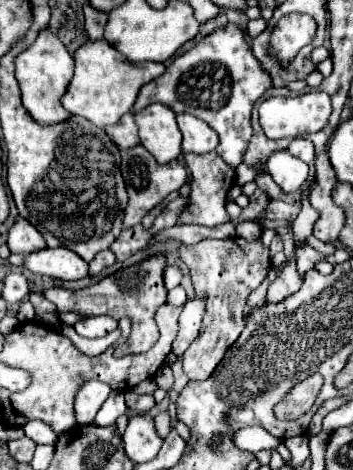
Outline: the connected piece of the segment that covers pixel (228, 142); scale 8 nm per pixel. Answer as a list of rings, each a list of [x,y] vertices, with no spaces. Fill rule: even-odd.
[[[226,25],[204,37],[184,55],[176,57],[158,79],[146,83],[132,107],[132,113],[158,101],[174,113],[192,113],[198,119],[204,119],[220,135],[220,143],[216,147],[218,155],[230,163],[230,167],[238,167],[252,135],[250,115],[254,101],[268,87],[272,87],[270,75],[266,75],[254,59],[244,31],[238,25]]]

